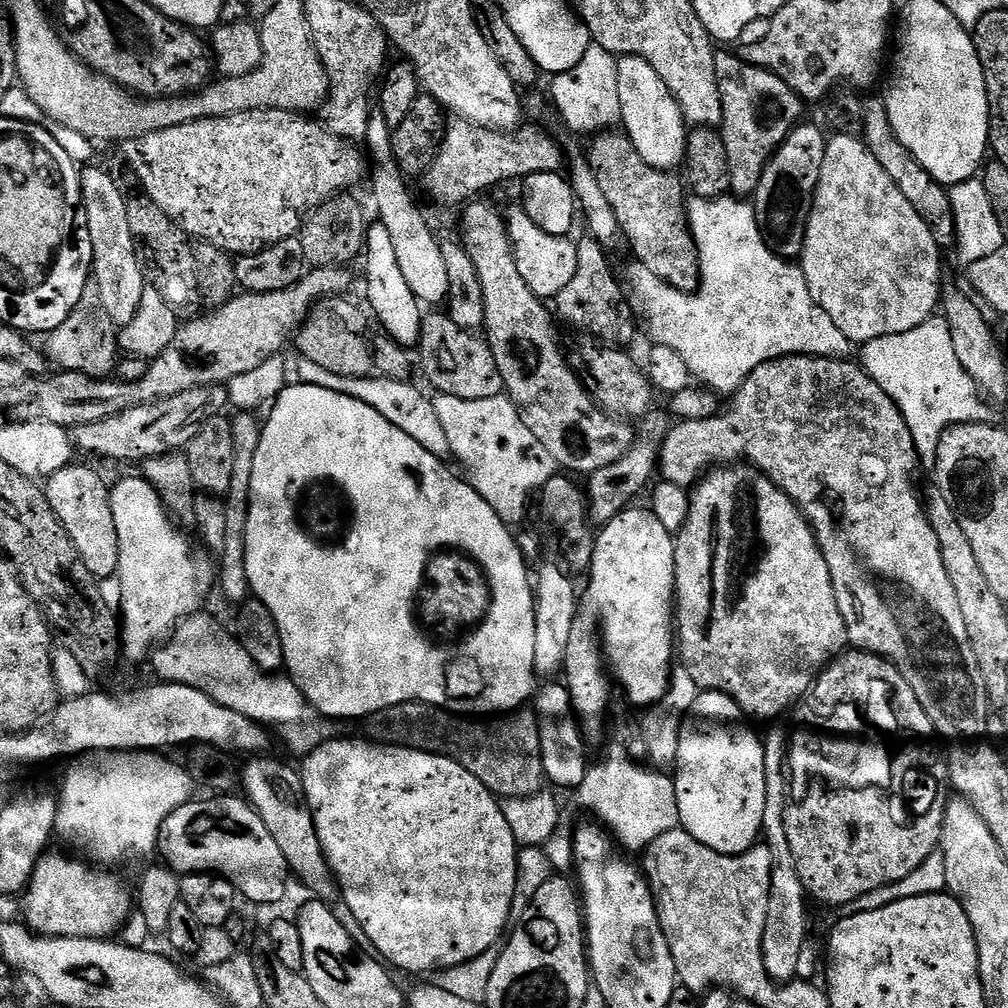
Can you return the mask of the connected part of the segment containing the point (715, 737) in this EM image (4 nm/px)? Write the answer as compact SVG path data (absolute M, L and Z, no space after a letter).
M701 691L697 695L694 705L694 713L700 720L709 720L712 724L691 724L685 723L680 729L680 741L678 742L678 758L674 765L674 781L677 790L678 814L680 815L680 827L684 831L690 833L698 842L702 842L702 846L710 846L710 850L714 850L723 856L737 856L743 852L749 852L751 848L757 847L758 841L761 839L764 831L764 815L766 814L766 766L764 765L764 745L759 735L755 736L748 728L719 728L716 724L732 724L736 719L741 719L742 713L740 708L726 694L721 692L705 692Z

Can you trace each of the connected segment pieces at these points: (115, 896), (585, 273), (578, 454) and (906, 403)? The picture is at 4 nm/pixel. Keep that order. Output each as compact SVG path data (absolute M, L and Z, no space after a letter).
M55 850L40 859L22 896L22 920L35 935L107 940L115 937L128 923L134 900L130 888L128 892L127 886L118 877L108 873L111 871L85 863L59 856Z
M591 238L579 241L576 250L578 268L574 270L574 278L570 278L569 284L554 297L555 315L559 319L561 316L574 331L581 332L584 336L593 336L596 339L593 341L601 345L628 346L624 344L635 338L638 316L622 284L620 289L620 284L612 273L612 266L608 262L609 253L603 244Z
M476 198L463 209L464 217L460 220L460 232L465 250L470 254L470 262L474 262L474 270L478 270L478 282L482 282L482 302L484 303L483 335L494 354L494 362L498 362L498 374L502 374L504 392L512 405L518 410L522 422L530 429L530 434L550 450L557 465L569 473L584 472L591 474L602 470L602 466L610 466L610 462L618 462L626 450L630 450L634 439L634 428L631 423L620 418L613 418L592 398L585 381L576 377L574 369L568 365L564 352L560 349L560 340L556 337L556 328L552 325L553 313L543 299L526 286L522 274L518 270L518 262L514 258L512 243L508 237L508 225L503 211L499 212L484 198Z
M933 314L922 326L914 326L914 330L906 330L906 334L894 334L886 338L874 338L869 344L859 349L859 363L862 365L868 377L902 410L902 418L906 418L906 426L910 426L910 434L914 438L916 455L919 463L935 469L936 455L938 454L938 442L946 429L953 424L982 424L989 419L985 397L981 396L976 388L976 383L962 370L958 362L958 354L954 354L954 342L950 342L950 326L946 326L943 315Z

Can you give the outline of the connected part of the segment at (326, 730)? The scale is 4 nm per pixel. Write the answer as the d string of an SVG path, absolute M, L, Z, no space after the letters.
M200 614L195 618L183 621L175 629L170 642L155 649L150 664L156 667L156 672L160 675L157 677L161 681L169 684L185 684L191 688L202 690L210 698L214 698L214 702L242 714L247 720L253 720L256 724L267 726L274 733L274 736L274 731L276 731L277 738L297 758L309 756L314 750L318 750L318 746L325 744L326 741L337 739L337 721L321 716L314 706L310 706L308 699L301 694L298 686L293 680L289 680L287 675L273 674L260 669L254 662L254 658L250 658L250 654L246 654L246 650L242 650L239 640L229 629L227 632L222 625L215 624L210 617L204 615Z

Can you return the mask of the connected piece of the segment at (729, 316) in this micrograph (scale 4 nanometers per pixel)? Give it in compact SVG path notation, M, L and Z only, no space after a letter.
M731 194L713 200L692 198L687 201L686 211L688 228L698 246L699 288L695 292L674 290L674 286L654 278L654 274L639 262L632 262L628 268L627 287L643 327L645 324L653 336L651 339L676 351L678 358L682 358L689 372L703 387L711 388L717 394L731 394L739 390L742 382L746 382L758 366L783 356L821 356L842 360L853 355L852 341L838 330L838 326L834 326L834 322L830 322L830 314L814 302L799 263L786 261L768 249L758 230L755 207L747 199Z

